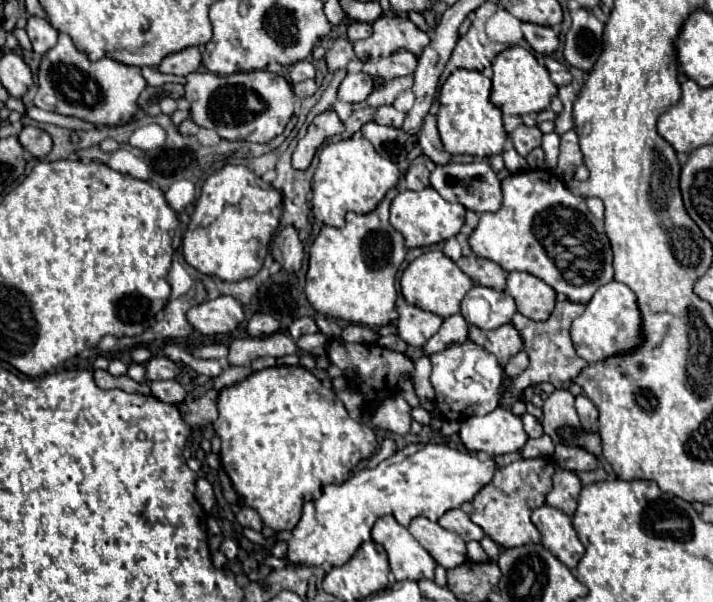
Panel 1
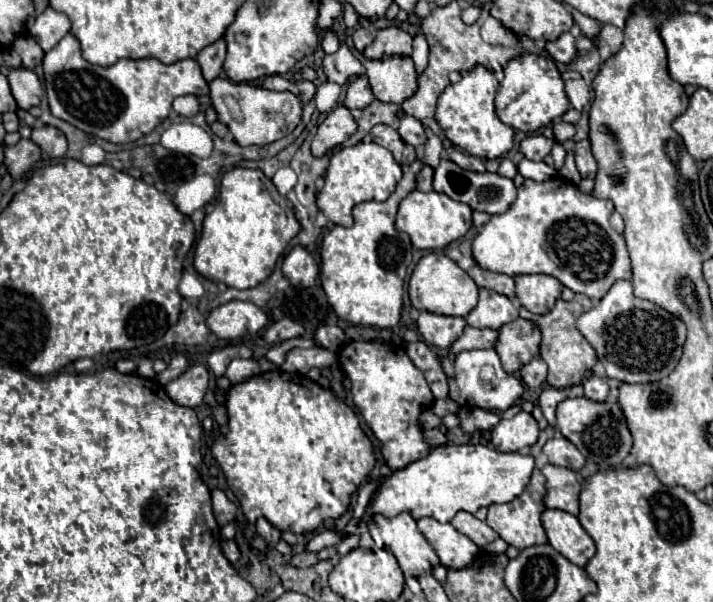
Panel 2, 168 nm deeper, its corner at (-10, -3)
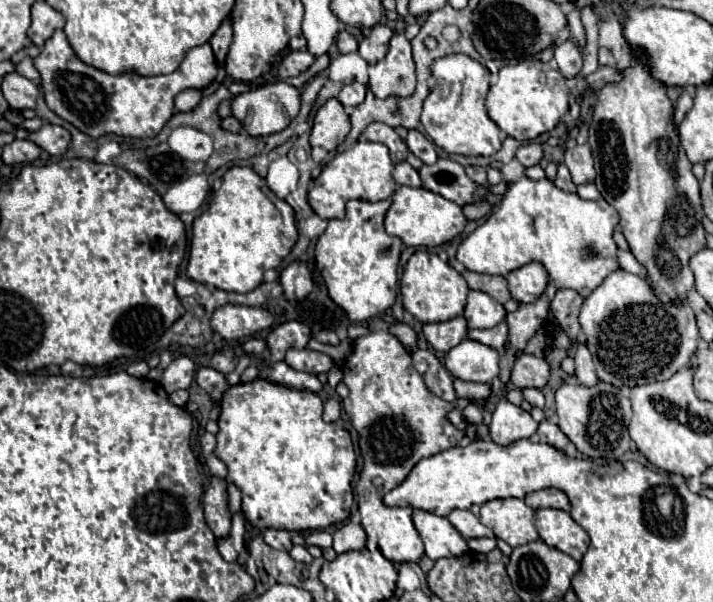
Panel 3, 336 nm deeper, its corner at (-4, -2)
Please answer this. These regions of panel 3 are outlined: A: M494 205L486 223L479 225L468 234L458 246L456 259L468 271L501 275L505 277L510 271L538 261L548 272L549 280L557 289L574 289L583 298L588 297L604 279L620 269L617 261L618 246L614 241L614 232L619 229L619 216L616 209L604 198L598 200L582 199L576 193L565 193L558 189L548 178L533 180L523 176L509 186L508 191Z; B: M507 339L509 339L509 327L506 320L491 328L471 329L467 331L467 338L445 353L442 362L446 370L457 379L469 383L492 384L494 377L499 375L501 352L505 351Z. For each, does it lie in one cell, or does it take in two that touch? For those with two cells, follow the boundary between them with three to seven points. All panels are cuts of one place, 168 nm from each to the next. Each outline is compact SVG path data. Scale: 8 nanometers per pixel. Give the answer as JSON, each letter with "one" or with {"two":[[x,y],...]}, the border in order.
{"A":"one","B":{"two":[[467,338],[474,338],[488,346],[495,347],[500,352]]}}

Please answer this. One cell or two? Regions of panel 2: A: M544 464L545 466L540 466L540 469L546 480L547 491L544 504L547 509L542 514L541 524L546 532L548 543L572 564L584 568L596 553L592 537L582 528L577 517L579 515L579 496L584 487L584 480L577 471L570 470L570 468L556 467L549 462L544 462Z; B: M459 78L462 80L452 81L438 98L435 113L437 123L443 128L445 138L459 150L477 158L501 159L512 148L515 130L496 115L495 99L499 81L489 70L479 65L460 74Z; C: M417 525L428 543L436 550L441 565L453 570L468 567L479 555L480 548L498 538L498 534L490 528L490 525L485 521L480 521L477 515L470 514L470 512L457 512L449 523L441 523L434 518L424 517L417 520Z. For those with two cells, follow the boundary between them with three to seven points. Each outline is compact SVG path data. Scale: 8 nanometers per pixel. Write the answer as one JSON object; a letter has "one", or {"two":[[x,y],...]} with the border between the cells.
{"A":{"two":[[547,509],[557,508],[568,511],[576,516]]},"B":"one","C":{"two":[[449,523],[467,535],[480,547]]}}

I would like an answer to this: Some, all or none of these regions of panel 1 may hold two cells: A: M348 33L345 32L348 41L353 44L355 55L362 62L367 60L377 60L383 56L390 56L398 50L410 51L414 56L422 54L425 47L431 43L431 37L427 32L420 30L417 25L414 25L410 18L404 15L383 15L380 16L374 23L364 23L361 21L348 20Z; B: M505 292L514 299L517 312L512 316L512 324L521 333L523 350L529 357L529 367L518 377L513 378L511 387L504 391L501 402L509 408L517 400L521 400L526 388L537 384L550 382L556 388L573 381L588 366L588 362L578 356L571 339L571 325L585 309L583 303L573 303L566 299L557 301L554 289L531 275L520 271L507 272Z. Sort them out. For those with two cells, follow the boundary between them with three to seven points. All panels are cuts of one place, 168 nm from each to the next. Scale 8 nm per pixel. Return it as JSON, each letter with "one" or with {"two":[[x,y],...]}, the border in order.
{"A":{"two":[[371,23],[372,32],[367,37],[352,43]]},"B":{"two":[[557,301],[550,314],[544,320],[533,320],[521,312],[517,312]]}}

